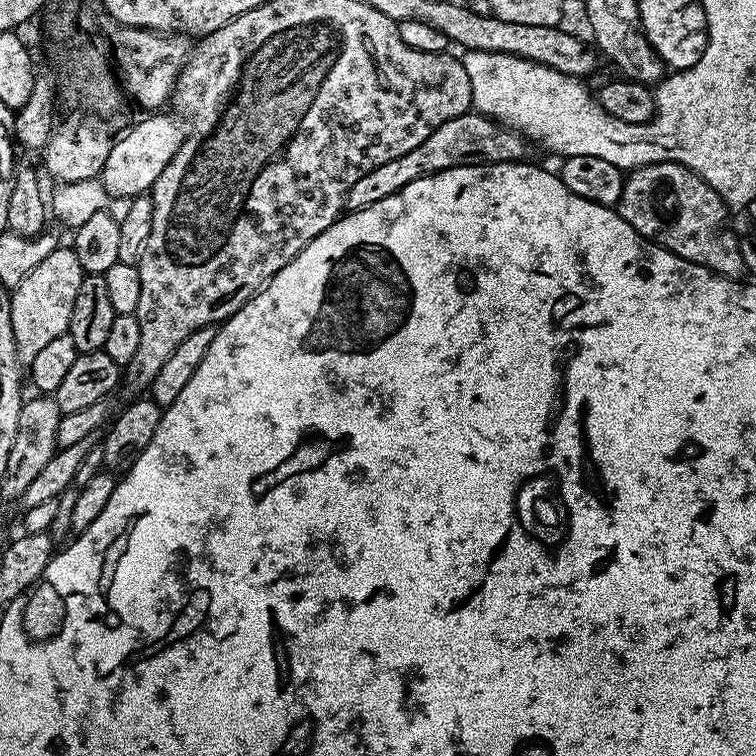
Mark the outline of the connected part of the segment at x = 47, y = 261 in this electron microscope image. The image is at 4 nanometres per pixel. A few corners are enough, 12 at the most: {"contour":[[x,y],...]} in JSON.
{"contour":[[75,247],[11,289],[21,365],[67,333],[85,275]]}

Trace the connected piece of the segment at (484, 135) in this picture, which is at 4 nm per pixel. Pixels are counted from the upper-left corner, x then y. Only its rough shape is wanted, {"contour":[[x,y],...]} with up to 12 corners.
{"contour":[[475,110],[378,172],[383,195],[454,166],[520,162],[530,144]]}

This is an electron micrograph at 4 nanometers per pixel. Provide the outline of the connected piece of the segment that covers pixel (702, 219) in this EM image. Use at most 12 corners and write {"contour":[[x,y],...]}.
{"contour":[[689,168],[631,169],[618,211],[640,236],[745,275],[729,205]]}

